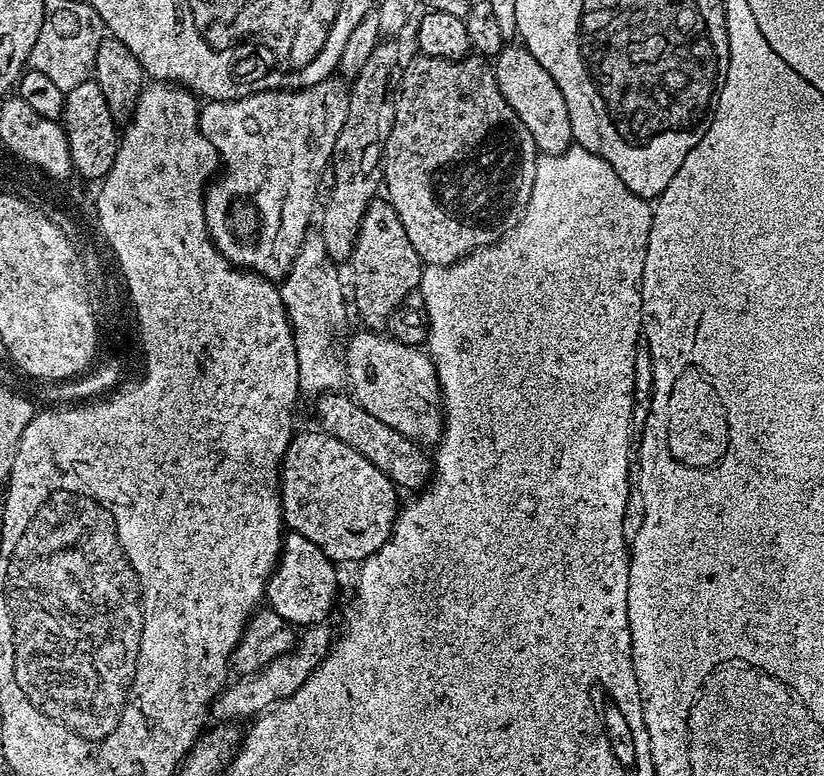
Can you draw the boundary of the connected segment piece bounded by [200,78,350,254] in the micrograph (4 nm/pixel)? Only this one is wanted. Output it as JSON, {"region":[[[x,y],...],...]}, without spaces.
{"region":[[[329,78],[310,88],[298,88],[282,92],[251,92],[241,100],[210,100],[201,107],[200,126],[222,126],[220,132],[228,134],[226,154],[220,154],[222,172],[220,184],[213,183],[207,189],[204,198],[204,213],[208,223],[208,231],[216,241],[221,252],[231,253],[236,244],[236,236],[232,233],[232,216],[228,211],[235,200],[243,196],[257,196],[260,199],[260,234],[258,244],[272,244],[276,236],[284,232],[284,196],[292,196],[296,188],[321,187],[320,175],[329,171],[332,155],[335,154],[335,143],[342,132],[348,113],[349,89],[344,86],[343,79]]]}

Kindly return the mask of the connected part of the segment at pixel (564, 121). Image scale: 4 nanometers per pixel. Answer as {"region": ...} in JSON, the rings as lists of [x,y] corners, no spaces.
{"region":[[[509,45],[497,55],[494,71],[503,97],[525,122],[531,136],[537,138],[570,138],[573,134],[572,118],[562,88],[548,70],[523,46]]]}

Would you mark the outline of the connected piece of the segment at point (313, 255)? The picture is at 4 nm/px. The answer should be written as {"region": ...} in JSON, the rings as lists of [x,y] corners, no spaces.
{"region":[[[320,238],[309,239],[279,285],[288,311],[288,321],[292,324],[300,391],[305,397],[319,398],[324,393],[339,393],[346,384],[343,332],[348,328],[350,304],[348,300],[344,301],[344,284],[340,281],[339,270],[336,261],[328,256],[323,241]]]}

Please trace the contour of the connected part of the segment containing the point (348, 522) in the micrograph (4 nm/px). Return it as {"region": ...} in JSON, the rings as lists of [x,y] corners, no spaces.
{"region":[[[320,430],[297,435],[282,465],[285,525],[310,538],[333,562],[363,562],[387,543],[397,526],[396,494],[392,480],[378,466]]]}

